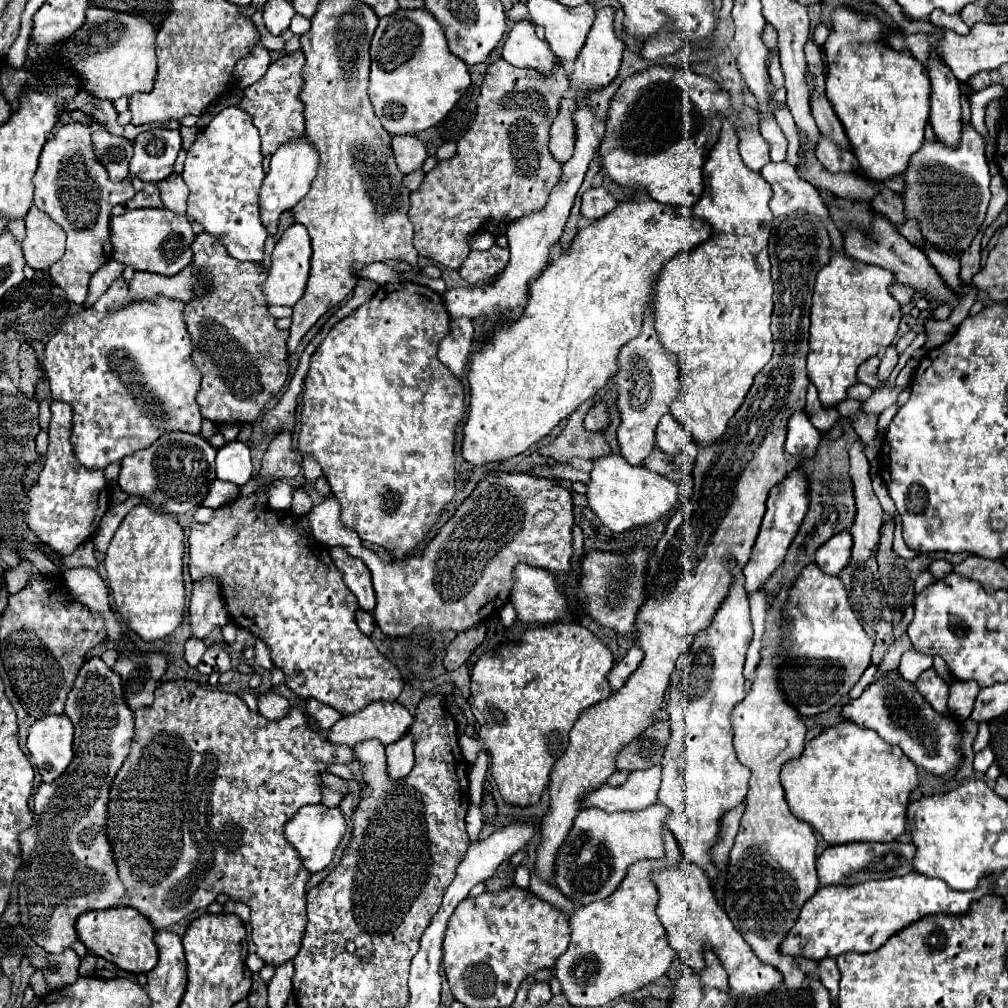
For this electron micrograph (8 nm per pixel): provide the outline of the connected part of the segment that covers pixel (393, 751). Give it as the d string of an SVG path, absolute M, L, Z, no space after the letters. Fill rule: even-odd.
M407 733L397 743L387 745L387 775L393 779L405 779L413 769L413 739Z

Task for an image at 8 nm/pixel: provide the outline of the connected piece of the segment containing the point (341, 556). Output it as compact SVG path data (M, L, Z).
M341 547L331 549L331 557L335 559L335 565L345 577L345 585L357 595L359 607L363 611L373 611L375 609L375 593L371 585L371 571L367 565L361 563L361 559L355 559L341 551Z

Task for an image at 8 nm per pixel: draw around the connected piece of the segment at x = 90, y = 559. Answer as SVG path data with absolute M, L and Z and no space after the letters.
M91 541L83 543L81 547L77 547L75 555L69 555L69 557L59 555L59 561L65 567L69 567L69 569L75 569L75 567L91 567L91 569L97 569L97 561L95 561L95 555L93 555L93 543Z

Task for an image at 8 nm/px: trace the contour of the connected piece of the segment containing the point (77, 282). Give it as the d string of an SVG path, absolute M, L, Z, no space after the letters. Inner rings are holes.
M67 123L47 139L39 167L35 173L35 207L47 213L67 235L67 249L49 269L51 279L67 293L67 297L83 305L91 275L111 257L109 251L109 219L117 203L127 203L137 191L129 181L111 181L103 163L95 155L91 141L93 127L83 123Z

